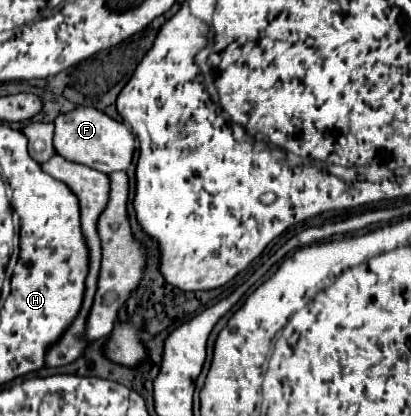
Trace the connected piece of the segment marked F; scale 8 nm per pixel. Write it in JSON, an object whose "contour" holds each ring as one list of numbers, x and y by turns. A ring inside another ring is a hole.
{"contour":[[77,107,75,111,61,113,53,123,55,123,53,147,57,155,61,155,63,159,87,165,101,173,125,171,131,165,135,151,133,133,123,123,117,123,109,115,97,111,95,107]]}

